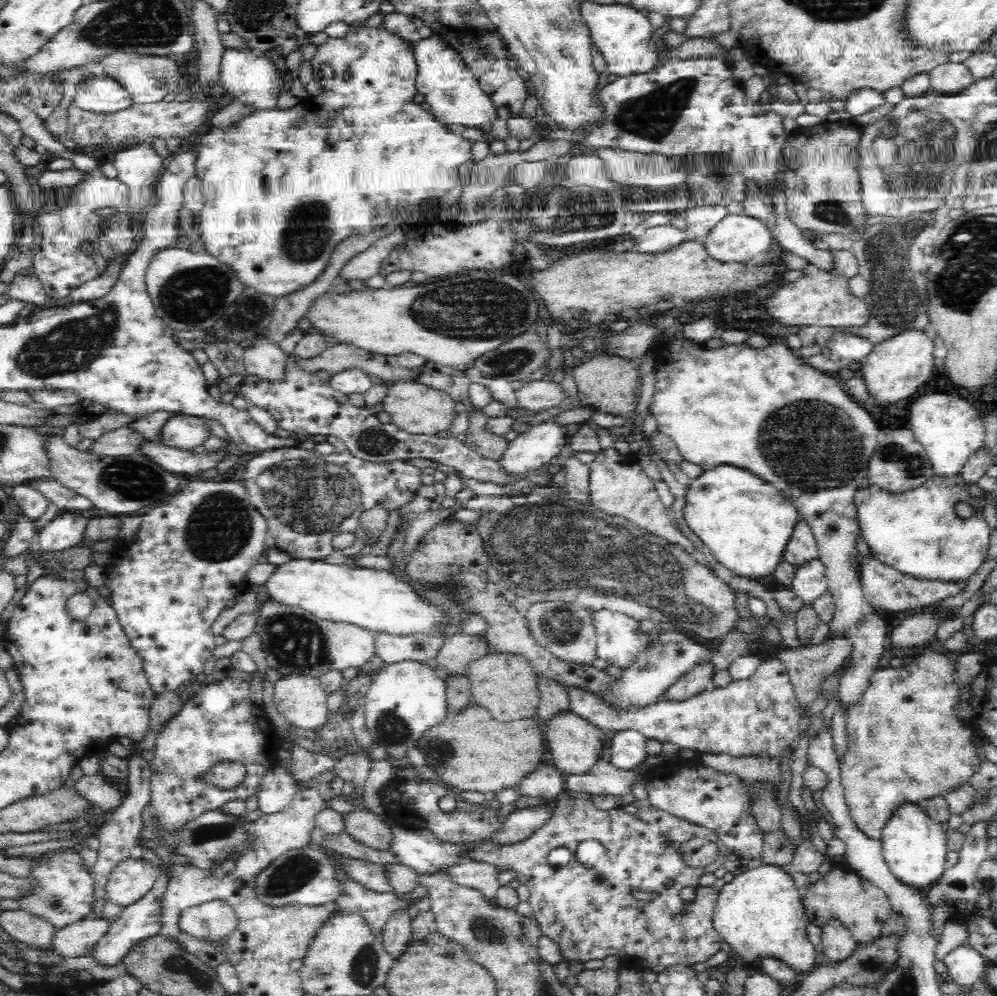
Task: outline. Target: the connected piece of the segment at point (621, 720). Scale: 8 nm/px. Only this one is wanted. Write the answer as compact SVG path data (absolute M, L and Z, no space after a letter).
M778 657L772 660L763 660L750 678L734 680L726 687L715 688L712 691L702 691L693 698L682 702L659 701L647 704L643 707L622 707L608 705L600 697L580 689L568 689L570 696L570 710L572 713L585 718L590 724L600 730L637 730L642 736L658 742L672 742L680 747L680 750L690 749L697 754L710 753L730 754L734 757L778 756L782 750L786 750L793 740L799 735L801 708L794 686L790 683L788 669Z

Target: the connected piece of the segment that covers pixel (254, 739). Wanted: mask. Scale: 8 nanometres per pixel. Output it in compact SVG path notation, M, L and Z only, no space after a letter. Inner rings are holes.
M226 676L224 680L213 682L196 692L196 695L183 703L182 710L174 716L162 732L158 732L155 742L154 758L151 762L152 776L150 778L150 806L156 815L156 823L162 831L175 831L187 820L201 815L203 812L222 808L231 800L246 800L256 794L259 784L267 770L272 770L278 764L279 751L282 749L283 734L278 731L261 711L261 707L250 700L250 686L246 681ZM220 762L239 762L244 765L246 776L234 790L224 790L218 786L210 787L204 780L208 770Z

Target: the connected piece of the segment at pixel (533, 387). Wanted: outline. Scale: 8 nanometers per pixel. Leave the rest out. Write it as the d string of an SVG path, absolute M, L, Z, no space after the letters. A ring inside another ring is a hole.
M540 379L516 385L515 396L526 412L542 412L558 406L568 394L559 383Z

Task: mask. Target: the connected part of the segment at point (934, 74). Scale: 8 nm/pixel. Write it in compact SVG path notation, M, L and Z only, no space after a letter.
M950 60L935 66L929 73L929 92L952 95L962 92L977 80L964 63Z

